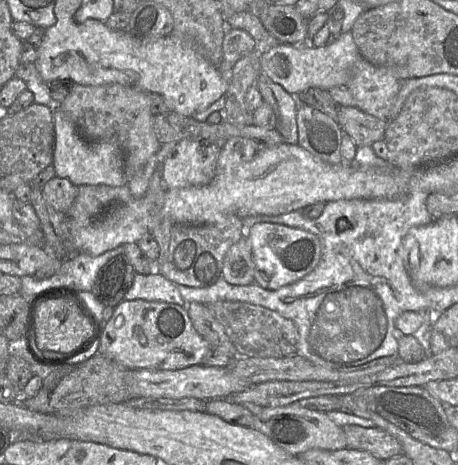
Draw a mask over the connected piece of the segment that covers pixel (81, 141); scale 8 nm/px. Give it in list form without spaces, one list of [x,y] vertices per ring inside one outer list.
[[[58,108],[52,112],[54,122],[54,155],[53,163],[56,176],[68,179],[72,184],[107,185],[111,187],[125,186],[128,179],[124,171],[124,154],[122,149],[113,141],[90,142],[78,133],[75,125]]]

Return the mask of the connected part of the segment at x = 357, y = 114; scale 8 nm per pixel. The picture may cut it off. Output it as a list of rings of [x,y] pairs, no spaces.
[[[339,106],[337,122],[357,147],[383,140],[388,121],[369,115],[357,107]]]

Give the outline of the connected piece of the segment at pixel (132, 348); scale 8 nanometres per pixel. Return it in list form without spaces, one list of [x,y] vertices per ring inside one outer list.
[[[122,301],[104,325],[99,354],[106,355],[126,369],[180,370],[203,365],[211,345],[192,325],[187,310],[166,302]]]

